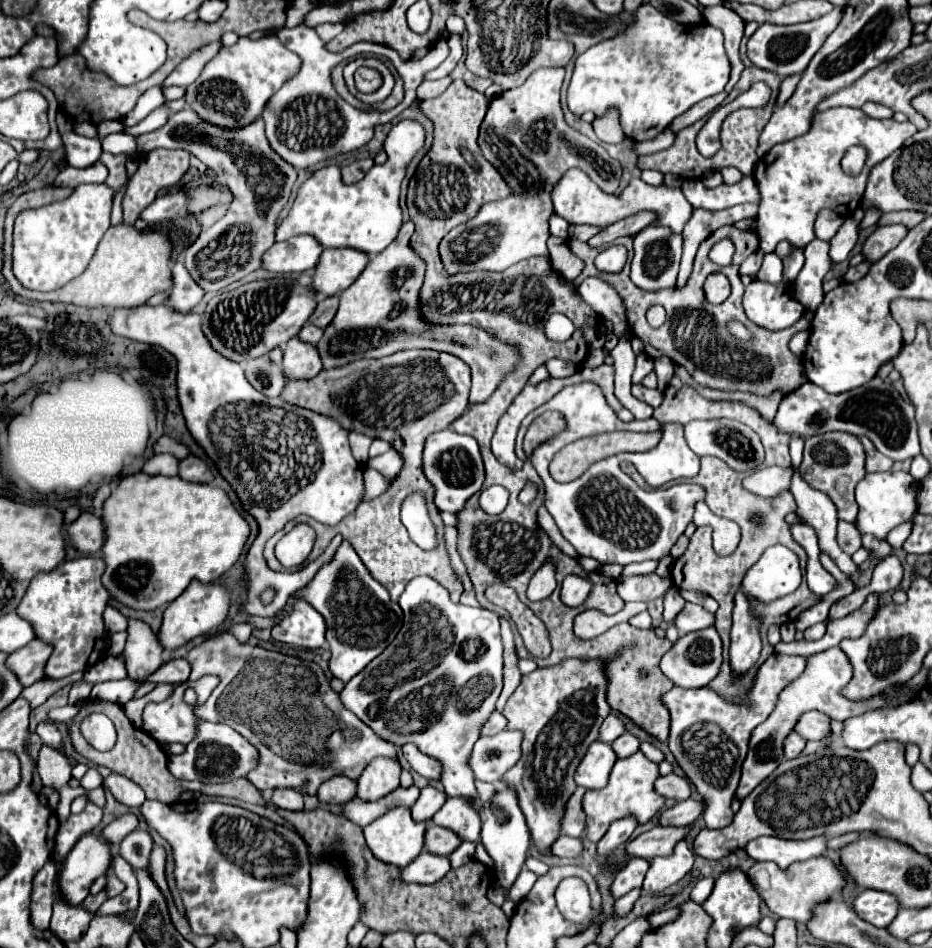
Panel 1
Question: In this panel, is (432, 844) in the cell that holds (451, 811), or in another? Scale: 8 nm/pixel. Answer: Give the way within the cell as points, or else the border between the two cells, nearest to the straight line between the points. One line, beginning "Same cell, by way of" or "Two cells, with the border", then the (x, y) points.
Two cells, with the border (431, 822), (453, 831), (456, 835), (460, 836), (463, 842)

